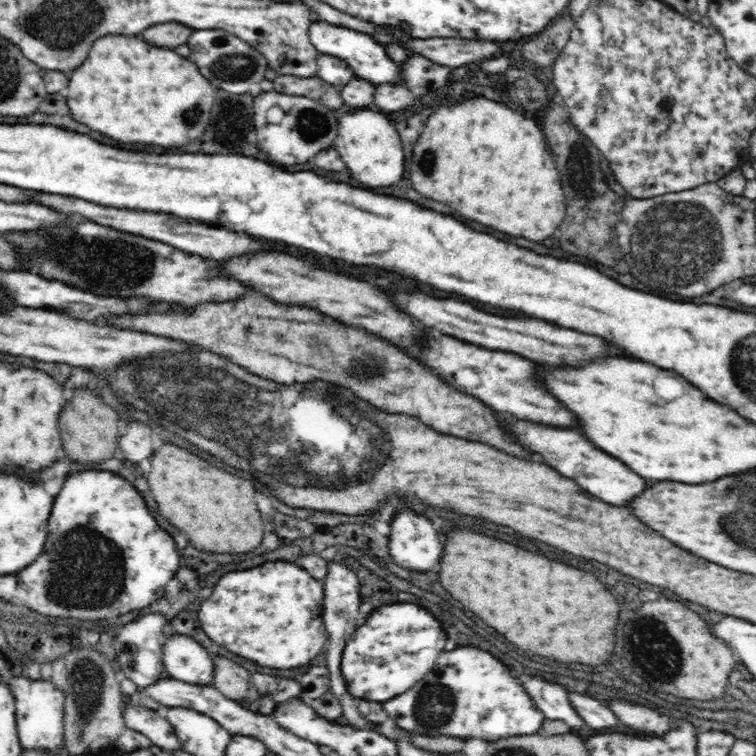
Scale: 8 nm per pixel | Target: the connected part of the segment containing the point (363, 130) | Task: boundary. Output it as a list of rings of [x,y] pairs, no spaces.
[[[358,108],[338,117],[338,130],[334,148],[347,164],[347,172],[354,180],[368,188],[392,186],[404,176],[404,150],[399,132],[395,129],[392,116],[378,114],[373,108]]]

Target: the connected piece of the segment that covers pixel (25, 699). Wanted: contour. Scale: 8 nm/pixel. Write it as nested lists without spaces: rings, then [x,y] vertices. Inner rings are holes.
[[[13,675],[6,681],[15,700],[15,719],[22,750],[40,749],[40,751],[52,751],[57,755],[63,746],[65,693],[56,688],[51,680],[33,680]]]

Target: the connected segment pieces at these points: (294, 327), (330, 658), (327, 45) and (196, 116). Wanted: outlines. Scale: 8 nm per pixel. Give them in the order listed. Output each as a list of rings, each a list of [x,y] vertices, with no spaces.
[[[250,291],[234,300],[198,304],[182,312],[156,312],[150,308],[146,314],[122,314],[112,316],[106,322],[118,328],[136,328],[140,332],[206,348],[280,384],[318,379],[342,384],[380,410],[410,414],[438,432],[484,442],[508,454],[532,460],[530,452],[520,448],[520,444],[500,430],[494,420],[494,410],[476,397],[452,388],[431,368],[394,343],[362,327],[349,326],[318,314],[306,306],[280,304]]]
[[[336,559],[334,561],[328,561],[328,573],[322,580],[324,584],[324,592],[326,592],[326,598],[324,598],[324,626],[326,626],[326,632],[330,634],[330,646],[326,650],[326,668],[330,670],[330,680],[332,680],[332,692],[342,700],[342,706],[344,706],[344,718],[354,724],[356,728],[372,728],[376,730],[372,724],[364,722],[364,718],[360,716],[356,704],[352,704],[352,696],[346,692],[346,682],[344,682],[344,676],[340,672],[340,660],[342,660],[342,650],[344,650],[344,644],[346,640],[352,636],[354,628],[356,628],[356,616],[358,616],[358,608],[360,608],[360,581],[357,574],[350,570],[346,565]]]
[[[314,21],[309,28],[309,44],[317,48],[320,54],[332,54],[338,56],[342,60],[346,60],[352,70],[356,72],[356,76],[366,78],[368,82],[374,85],[380,84],[396,84],[402,76],[402,65],[388,56],[384,50],[386,47],[370,38],[368,34],[358,32],[356,29],[342,28],[340,25],[330,24],[326,21]]]
[[[138,35],[100,37],[92,45],[88,60],[84,60],[80,68],[69,74],[72,76],[66,100],[72,118],[118,142],[176,148],[202,136],[208,126],[210,108],[215,98],[215,89],[212,88],[211,82],[198,72],[196,64],[192,64],[190,60],[178,56],[172,50],[150,46]]]

